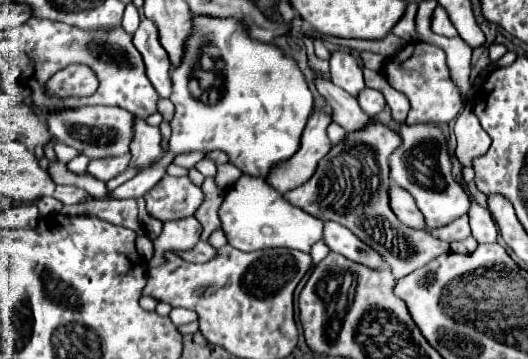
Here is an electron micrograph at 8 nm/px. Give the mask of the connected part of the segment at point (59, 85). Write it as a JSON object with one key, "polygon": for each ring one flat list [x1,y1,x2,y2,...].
{"polygon":[[68,65,58,73,54,73,44,85,46,95,58,99,88,97,96,89,98,89,98,79,86,65]]}

